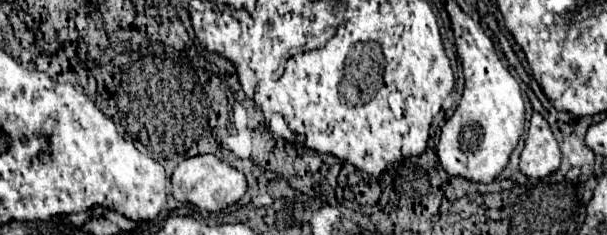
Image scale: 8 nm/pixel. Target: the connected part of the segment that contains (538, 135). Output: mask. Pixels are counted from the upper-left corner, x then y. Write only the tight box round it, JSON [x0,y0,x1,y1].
[519,112,561,178]

